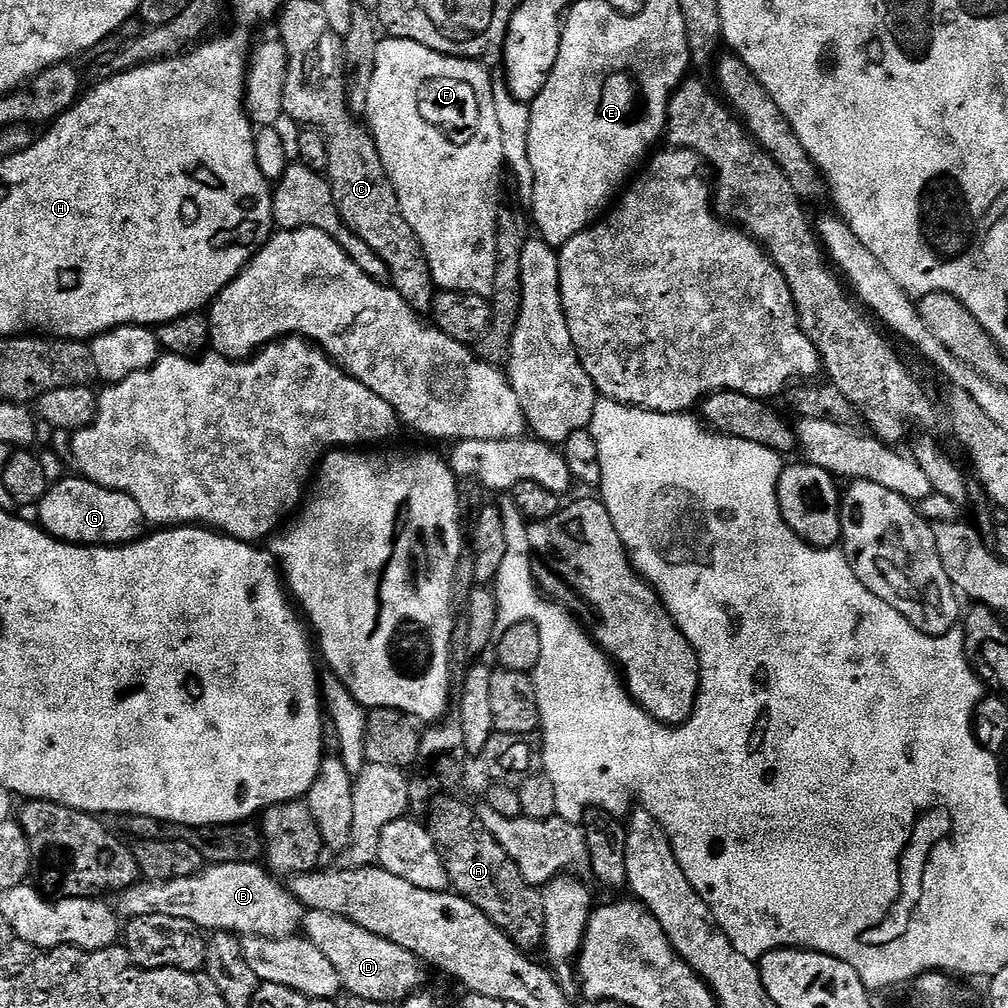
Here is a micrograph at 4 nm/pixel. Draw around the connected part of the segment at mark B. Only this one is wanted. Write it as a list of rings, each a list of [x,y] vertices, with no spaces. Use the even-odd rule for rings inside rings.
[[[259,863],[213,864],[205,867],[205,872],[200,870],[191,876],[140,882],[121,895],[124,897],[120,900],[118,912],[124,918],[149,916],[155,912],[170,914],[170,918],[186,918],[194,922],[197,928],[212,934],[231,932],[241,937],[270,938],[297,935],[304,923],[306,909],[275,875],[260,867]]]

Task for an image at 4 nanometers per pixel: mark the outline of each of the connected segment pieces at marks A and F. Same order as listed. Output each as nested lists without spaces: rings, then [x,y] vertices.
[[[452,794],[437,796],[426,813],[426,827],[448,871],[449,885],[456,895],[465,896],[470,903],[478,906],[478,910],[500,927],[518,948],[539,949],[544,943],[541,889],[526,882],[514,858],[510,858],[510,854],[498,846],[498,838],[482,826],[479,811],[454,797]]]
[[[397,36],[381,39],[378,58],[374,62],[374,82],[370,82],[370,98],[366,102],[366,127],[372,133],[378,146],[378,154],[382,158],[382,166],[386,166],[386,174],[398,194],[402,214],[406,214],[410,230],[414,230],[414,234],[418,234],[418,242],[422,242],[422,250],[428,259],[432,281],[436,283],[437,289],[491,297],[496,269],[496,209],[501,199],[500,175],[505,175],[506,165],[502,150],[502,129],[498,127],[498,117],[494,111],[493,73],[484,68],[487,67],[481,61],[465,60],[462,56],[447,56],[413,40],[403,40]]]

